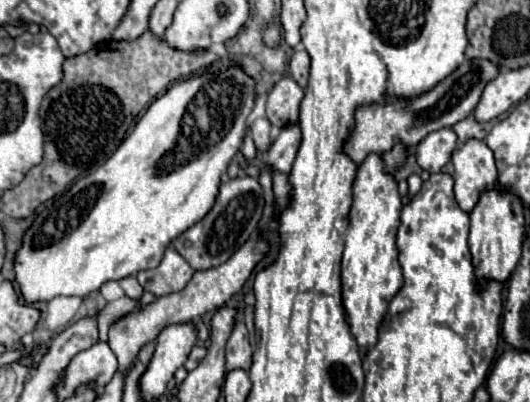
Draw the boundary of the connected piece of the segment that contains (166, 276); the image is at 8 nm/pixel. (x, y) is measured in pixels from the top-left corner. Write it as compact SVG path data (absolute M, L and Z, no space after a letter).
M167 248L161 264L157 268L139 272L137 280L147 292L165 296L183 290L193 274L195 270L189 266L189 262L185 262L185 258L181 258L181 254L177 254L173 248Z

